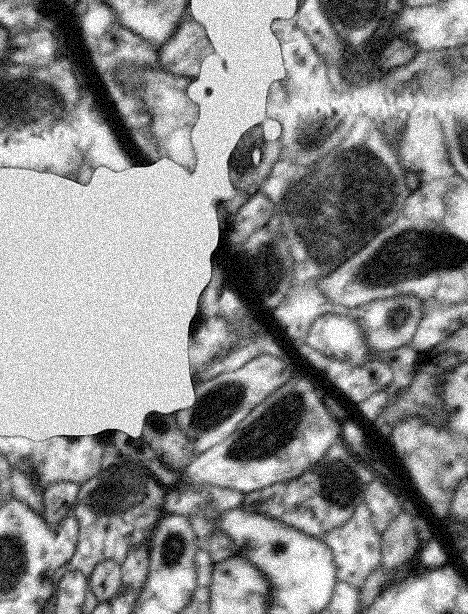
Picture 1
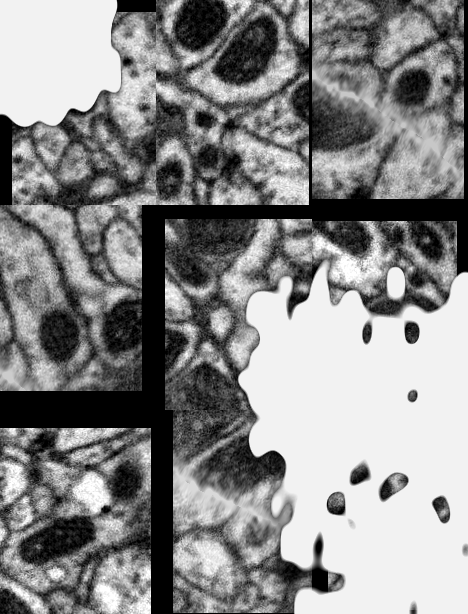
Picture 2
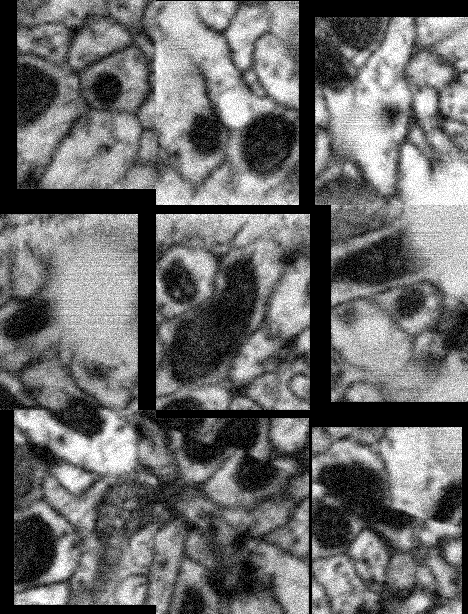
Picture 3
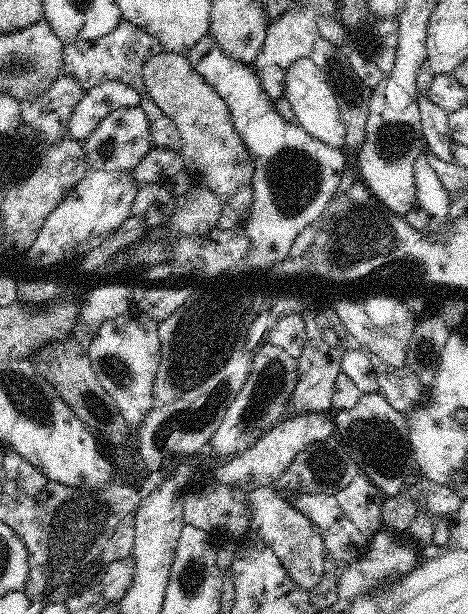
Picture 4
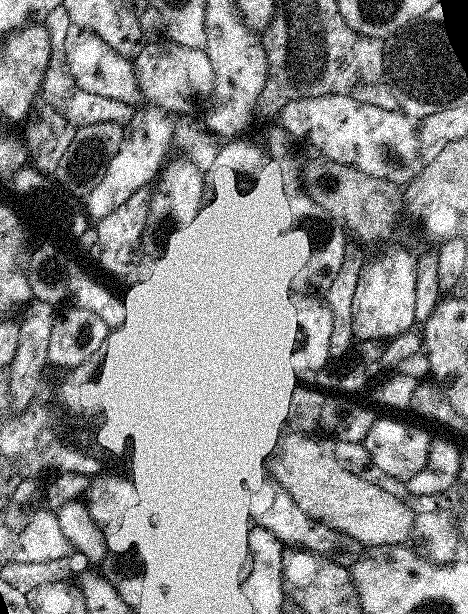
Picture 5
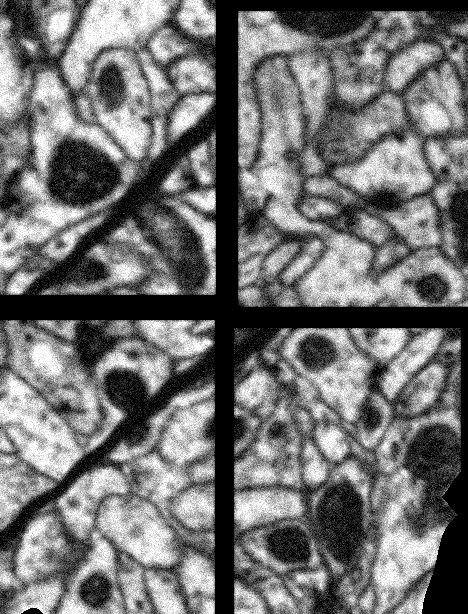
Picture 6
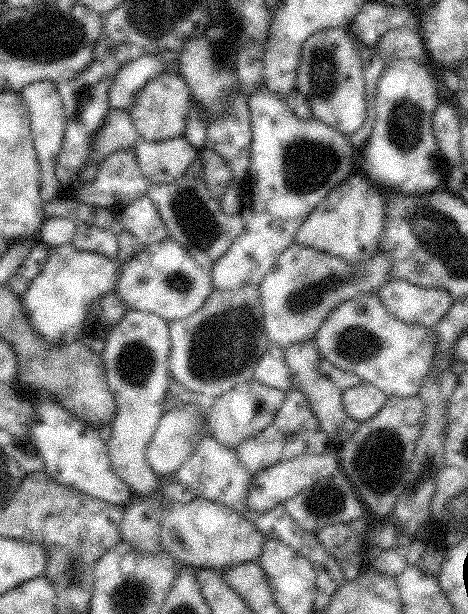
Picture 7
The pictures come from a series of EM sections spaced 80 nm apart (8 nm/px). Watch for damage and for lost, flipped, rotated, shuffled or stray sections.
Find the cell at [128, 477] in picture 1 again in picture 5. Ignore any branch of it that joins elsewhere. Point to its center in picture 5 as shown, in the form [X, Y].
[311, 51]

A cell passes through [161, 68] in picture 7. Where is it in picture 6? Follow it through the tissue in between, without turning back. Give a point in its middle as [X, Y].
[406, 67]

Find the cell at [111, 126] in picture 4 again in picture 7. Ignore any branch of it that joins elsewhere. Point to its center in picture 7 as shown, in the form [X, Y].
[160, 112]

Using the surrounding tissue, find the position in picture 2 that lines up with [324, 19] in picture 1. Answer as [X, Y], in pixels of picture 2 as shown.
[177, 246]

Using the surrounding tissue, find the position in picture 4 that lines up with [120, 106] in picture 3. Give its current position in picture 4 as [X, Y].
[113, 162]

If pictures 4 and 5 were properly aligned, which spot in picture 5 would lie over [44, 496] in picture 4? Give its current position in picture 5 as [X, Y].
[347, 79]

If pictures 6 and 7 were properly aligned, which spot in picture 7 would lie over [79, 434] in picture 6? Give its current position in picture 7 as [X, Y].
[102, 433]

